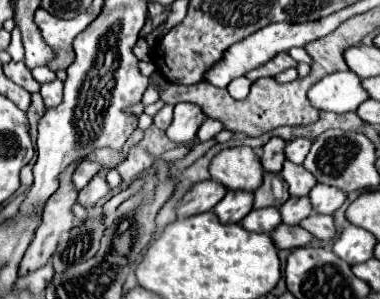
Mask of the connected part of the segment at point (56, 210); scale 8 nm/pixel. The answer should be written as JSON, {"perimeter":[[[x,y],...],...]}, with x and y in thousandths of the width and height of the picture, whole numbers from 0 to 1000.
{"perimeter":[[[187,548],[158,582],[155,635],[134,656],[134,669],[118,689],[113,736],[92,776],[92,796],[50,883],[50,923],[66,923],[82,903],[118,890],[124,870],[139,856],[161,783],[197,756],[192,682],[203,676],[205,656],[187,612],[187,589],[200,562],[203,548]]]}

